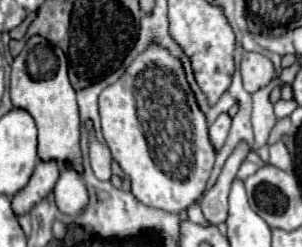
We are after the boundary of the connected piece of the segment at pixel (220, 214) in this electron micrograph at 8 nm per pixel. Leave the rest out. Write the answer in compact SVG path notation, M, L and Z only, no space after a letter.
M239 144L237 150L227 158L217 182L213 188L209 188L203 198L201 198L201 210L205 216L217 216L217 224L223 222L227 218L227 196L229 196L229 188L231 182L235 180L235 174L243 162L243 158L247 156L247 146Z

